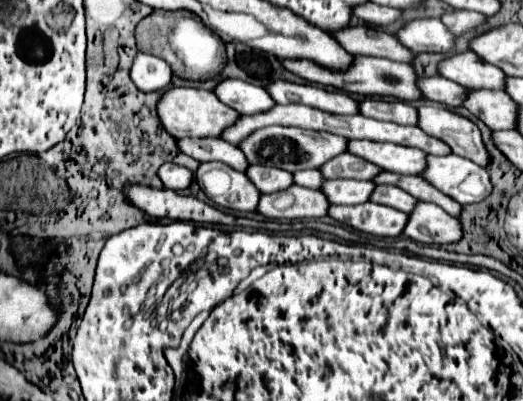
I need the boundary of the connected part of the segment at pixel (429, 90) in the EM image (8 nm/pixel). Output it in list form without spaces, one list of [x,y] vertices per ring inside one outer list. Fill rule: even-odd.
[[[419,77],[417,79],[417,85],[421,89],[421,95],[423,99],[429,99],[429,101],[435,101],[435,103],[441,103],[441,105],[449,105],[449,107],[459,107],[465,99],[465,87],[453,83],[453,81],[447,81],[443,77]]]

